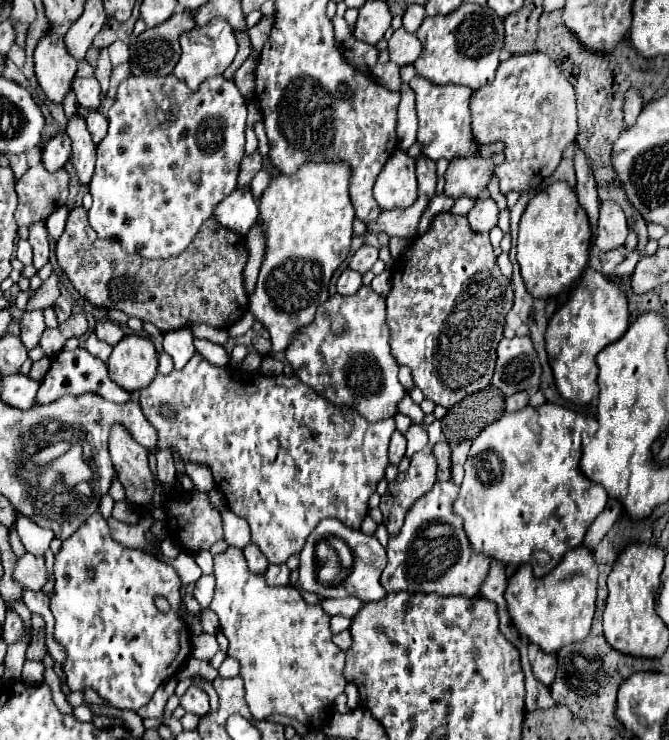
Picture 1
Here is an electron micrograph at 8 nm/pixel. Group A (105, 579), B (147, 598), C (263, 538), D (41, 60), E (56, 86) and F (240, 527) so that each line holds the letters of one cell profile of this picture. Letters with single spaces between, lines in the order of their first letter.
A B
C
D E
F

